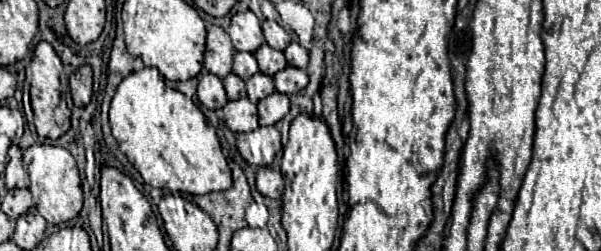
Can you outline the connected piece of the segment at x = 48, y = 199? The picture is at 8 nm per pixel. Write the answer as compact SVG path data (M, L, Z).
M24 82L22 87L22 104L23 112L27 121L27 124L38 142L43 144L35 144L31 148L27 148L23 152L23 162L27 162L27 174L29 174L30 186L29 192L33 194L33 202L35 202L35 208L37 212L53 226L61 224L61 222L67 222L71 220L73 216L77 216L81 212L81 206L83 206L83 192L81 192L81 178L79 178L79 170L77 170L77 164L75 164L75 158L71 156L71 152L61 148L61 144L51 139L41 139L36 134L34 125L34 114L30 102L30 84Z

